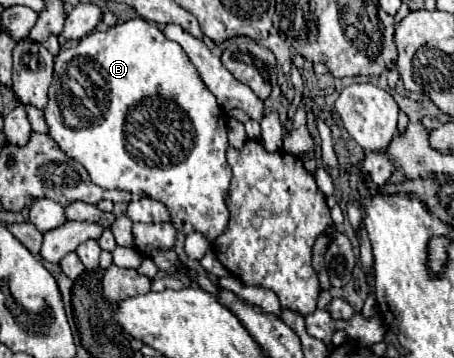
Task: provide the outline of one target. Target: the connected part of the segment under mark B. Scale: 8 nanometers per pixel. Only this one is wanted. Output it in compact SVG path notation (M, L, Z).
M136 17L136 19L130 19L126 23L118 23L118 25L110 27L108 31L92 31L90 35L82 37L76 45L60 49L56 63L54 63L54 79L50 83L48 105L44 107L44 119L48 123L48 135L58 143L58 147L68 157L72 157L74 161L78 161L86 167L86 171L90 173L90 179L98 187L102 187L102 189L126 189L132 193L146 193L148 197L162 201L172 215L174 227L186 235L192 231L198 231L198 233L206 235L210 241L214 241L222 233L222 229L226 227L228 209L226 209L224 197L228 191L232 171L226 163L228 139L226 139L226 127L224 127L224 113L222 113L220 105L216 103L214 95L210 91L206 91L206 87L202 87L202 81L198 79L198 73L194 71L194 67L186 59L186 53L182 51L182 47L174 41L168 41L154 23Z

